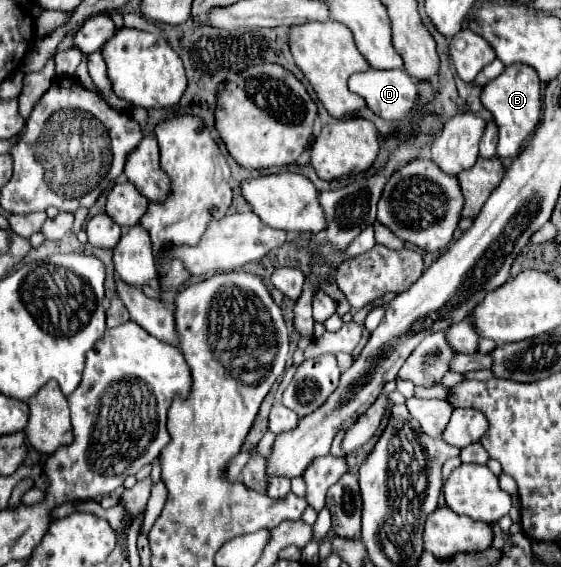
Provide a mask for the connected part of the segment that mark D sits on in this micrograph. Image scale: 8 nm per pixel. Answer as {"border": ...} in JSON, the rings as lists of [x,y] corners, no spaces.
{"border":[[[367,69],[349,77],[349,91],[361,95],[367,107],[383,119],[403,119],[415,105],[415,79],[403,69]]]}

